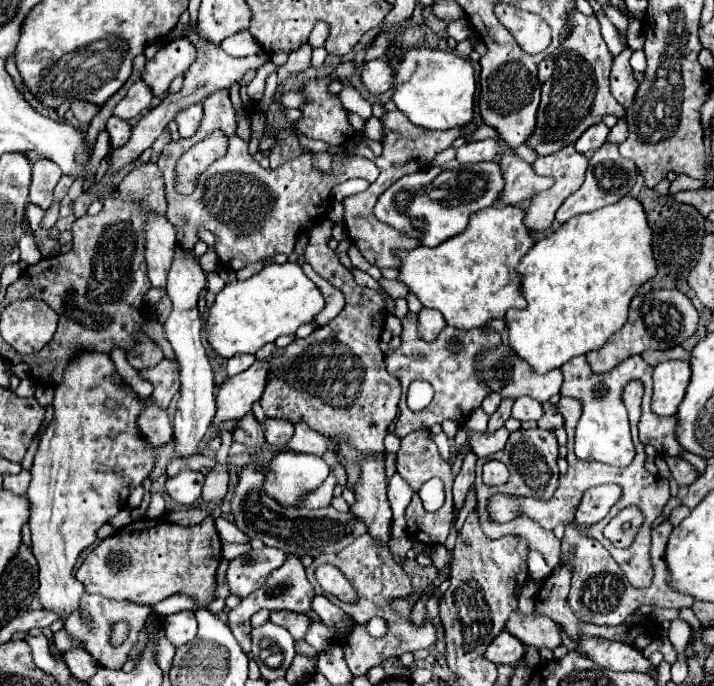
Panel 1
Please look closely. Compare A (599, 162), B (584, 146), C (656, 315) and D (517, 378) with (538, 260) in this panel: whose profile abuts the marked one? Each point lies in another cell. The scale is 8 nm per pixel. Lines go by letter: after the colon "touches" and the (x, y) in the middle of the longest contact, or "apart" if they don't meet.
A: touches (594, 210)
B: apart
C: touches (617, 330)
D: touches (526, 361)

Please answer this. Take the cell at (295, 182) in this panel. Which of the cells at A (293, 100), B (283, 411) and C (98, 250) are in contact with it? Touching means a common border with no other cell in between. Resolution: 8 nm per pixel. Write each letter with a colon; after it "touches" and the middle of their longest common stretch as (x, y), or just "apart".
A: apart
B: touches (312, 224)
C: touches (164, 185)

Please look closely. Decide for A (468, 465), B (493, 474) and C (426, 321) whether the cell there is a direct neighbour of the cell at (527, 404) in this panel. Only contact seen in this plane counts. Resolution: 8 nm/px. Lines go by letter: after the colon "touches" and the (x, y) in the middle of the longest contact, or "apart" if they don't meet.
A: apart
B: apart
C: apart

